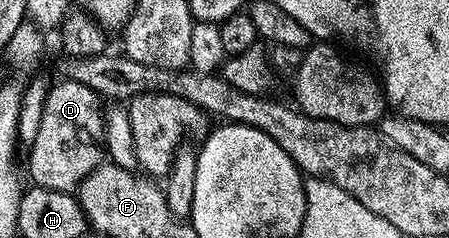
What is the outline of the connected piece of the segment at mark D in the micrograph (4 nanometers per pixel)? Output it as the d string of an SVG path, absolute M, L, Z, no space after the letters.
M58 80L50 88L47 95L47 103L43 103L43 120L39 123L39 135L35 135L35 143L28 146L29 153L29 177L33 185L44 189L54 189L64 193L73 193L80 186L91 171L95 171L103 163L104 112L102 98L97 92L83 83Z

